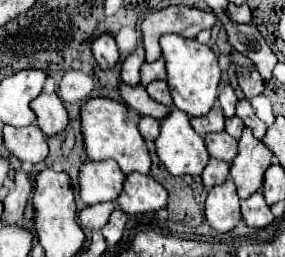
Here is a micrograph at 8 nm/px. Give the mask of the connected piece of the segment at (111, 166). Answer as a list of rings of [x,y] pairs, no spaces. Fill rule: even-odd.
[[[86,159],[78,171],[80,183],[80,199],[86,205],[94,205],[100,201],[114,201],[124,185],[126,175],[112,161],[90,161]]]

